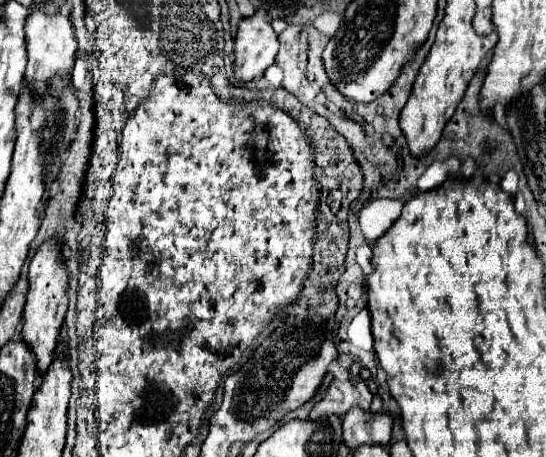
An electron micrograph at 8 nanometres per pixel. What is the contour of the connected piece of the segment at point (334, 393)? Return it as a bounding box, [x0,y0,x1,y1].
[308,378,372,420]

